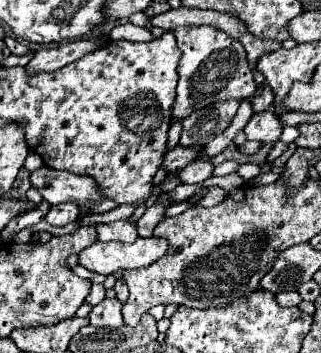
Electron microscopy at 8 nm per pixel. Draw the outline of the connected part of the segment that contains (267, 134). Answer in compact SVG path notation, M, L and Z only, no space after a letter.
M262 111L262 113L252 115L248 125L244 127L244 133L250 141L270 143L270 141L278 141L278 137L282 133L282 125L280 125L276 113Z

